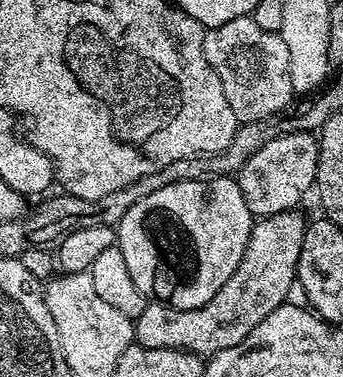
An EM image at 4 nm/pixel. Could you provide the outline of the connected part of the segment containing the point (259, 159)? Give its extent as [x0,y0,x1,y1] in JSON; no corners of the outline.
[238,131,318,217]

